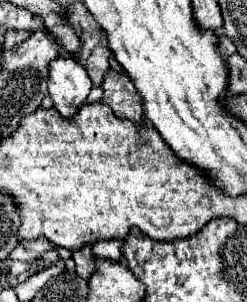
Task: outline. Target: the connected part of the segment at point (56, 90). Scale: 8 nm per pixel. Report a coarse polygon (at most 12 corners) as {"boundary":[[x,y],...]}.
{"boundary":[[71,56],[49,64],[47,90],[61,116],[85,104],[91,80]]}

